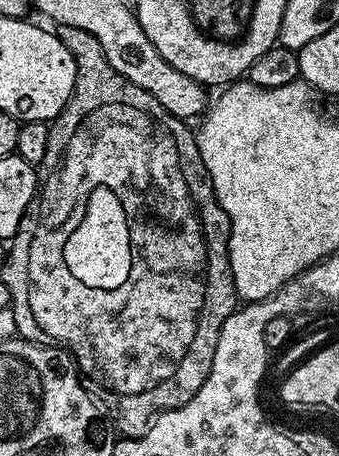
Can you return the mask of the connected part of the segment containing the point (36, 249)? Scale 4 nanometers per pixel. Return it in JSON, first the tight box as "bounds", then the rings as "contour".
{"bounds":[30,26,239,438],"contour":[[[57,26],[55,33],[71,52],[75,60],[75,88],[69,97],[69,102],[61,109],[61,113],[52,119],[47,140],[47,156],[43,156],[40,169],[49,170],[45,179],[44,221],[35,231],[30,248],[30,278],[32,279],[32,306],[36,311],[41,326],[49,332],[62,338],[62,347],[67,348],[81,377],[81,386],[87,393],[93,395],[98,403],[109,405],[108,413],[115,423],[116,429],[126,438],[138,438],[149,431],[149,424],[162,410],[174,410],[207,380],[211,372],[211,364],[215,356],[215,348],[219,344],[219,332],[233,311],[238,309],[239,299],[237,289],[233,283],[233,273],[229,263],[229,217],[219,204],[213,191],[213,181],[201,165],[199,148],[189,150],[189,144],[173,144],[173,138],[159,134],[139,112],[125,108],[125,106],[103,106],[103,86],[107,84],[107,92],[115,80],[115,68],[107,64],[107,56],[91,36],[91,32],[83,32],[83,28]]]}

